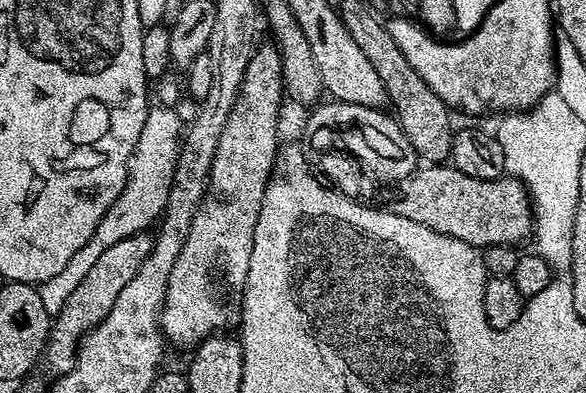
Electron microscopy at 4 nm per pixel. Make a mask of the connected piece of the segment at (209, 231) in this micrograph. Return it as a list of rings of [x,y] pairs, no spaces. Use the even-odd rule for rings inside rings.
[[[260,43],[249,58],[249,64],[245,66],[239,96],[235,99],[225,128],[221,130],[221,140],[217,142],[211,177],[207,179],[207,192],[204,193],[203,200],[199,203],[199,211],[189,226],[185,246],[181,246],[181,254],[177,254],[173,270],[169,270],[163,309],[159,312],[159,329],[168,345],[176,344],[179,348],[190,349],[211,336],[240,327],[243,319],[243,291],[249,274],[249,254],[253,254],[257,218],[263,205],[263,195],[277,168],[277,149],[280,147],[279,107],[283,104],[283,96],[285,100],[279,51],[274,43]]]

